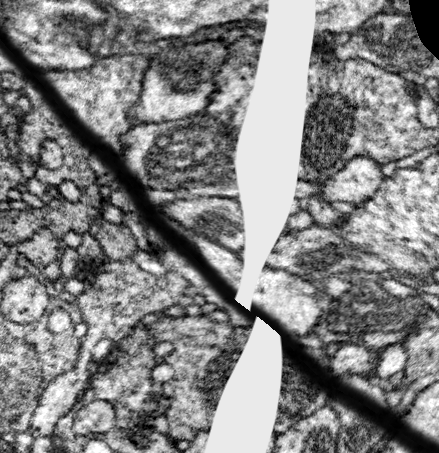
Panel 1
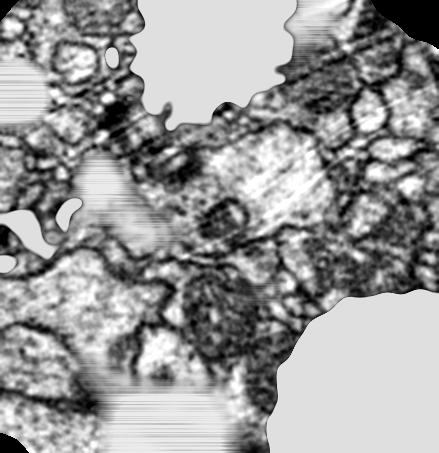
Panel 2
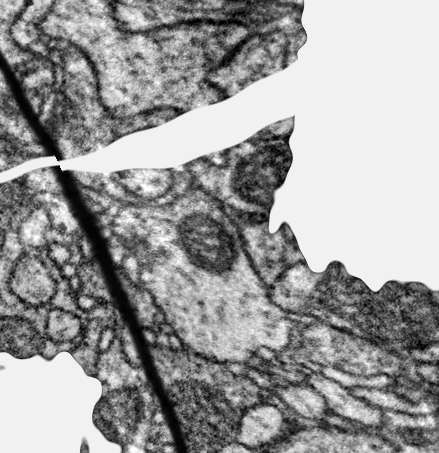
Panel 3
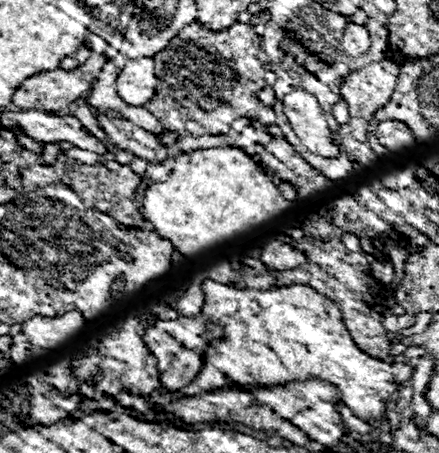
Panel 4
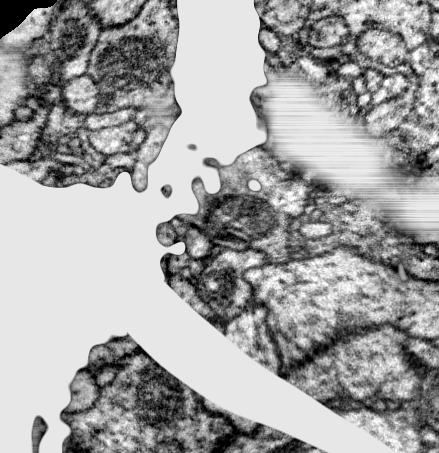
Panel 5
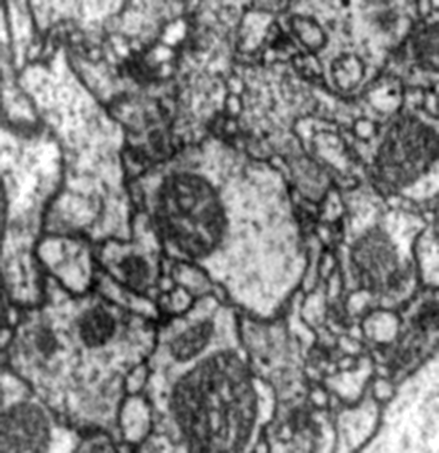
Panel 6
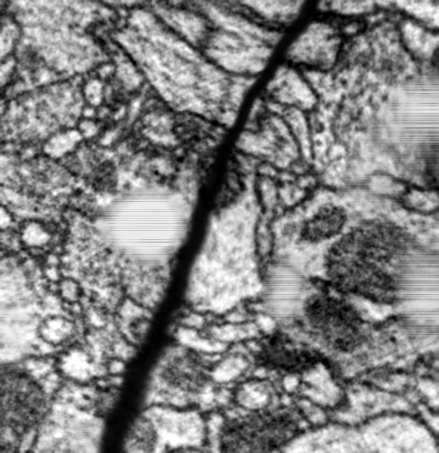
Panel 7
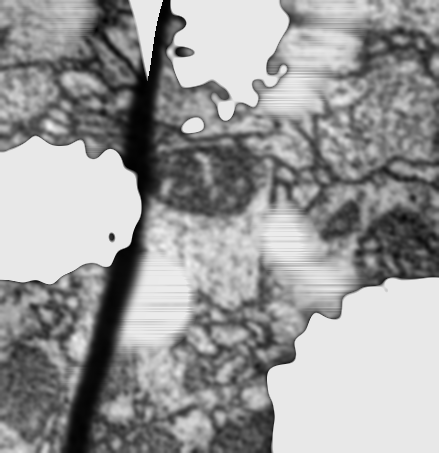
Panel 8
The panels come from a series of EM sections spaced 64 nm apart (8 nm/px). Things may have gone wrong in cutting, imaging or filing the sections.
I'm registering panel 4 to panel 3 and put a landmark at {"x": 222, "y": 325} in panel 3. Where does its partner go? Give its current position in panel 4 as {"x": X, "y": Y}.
{"x": 204, "y": 184}

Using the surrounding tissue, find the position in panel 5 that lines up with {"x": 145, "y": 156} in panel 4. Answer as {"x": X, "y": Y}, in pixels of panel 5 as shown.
{"x": 115, "y": 145}

